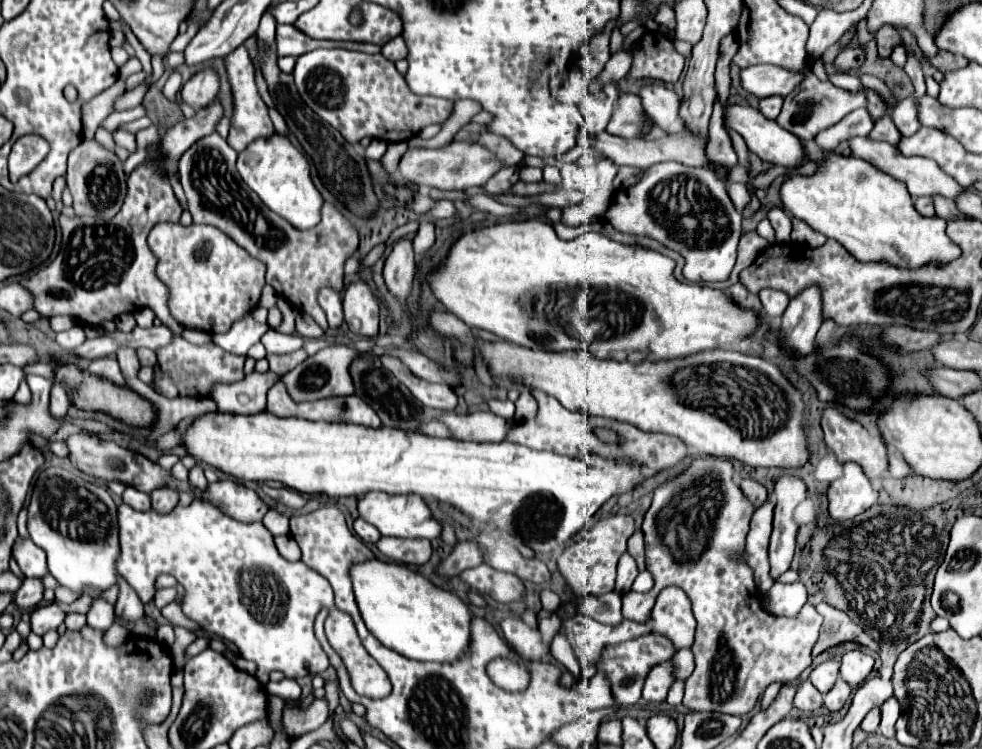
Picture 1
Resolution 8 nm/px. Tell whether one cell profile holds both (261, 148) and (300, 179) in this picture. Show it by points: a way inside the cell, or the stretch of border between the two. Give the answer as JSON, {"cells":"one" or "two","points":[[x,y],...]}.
{"cells":"one","points":[[266,163],[268,171],[300,178]]}

